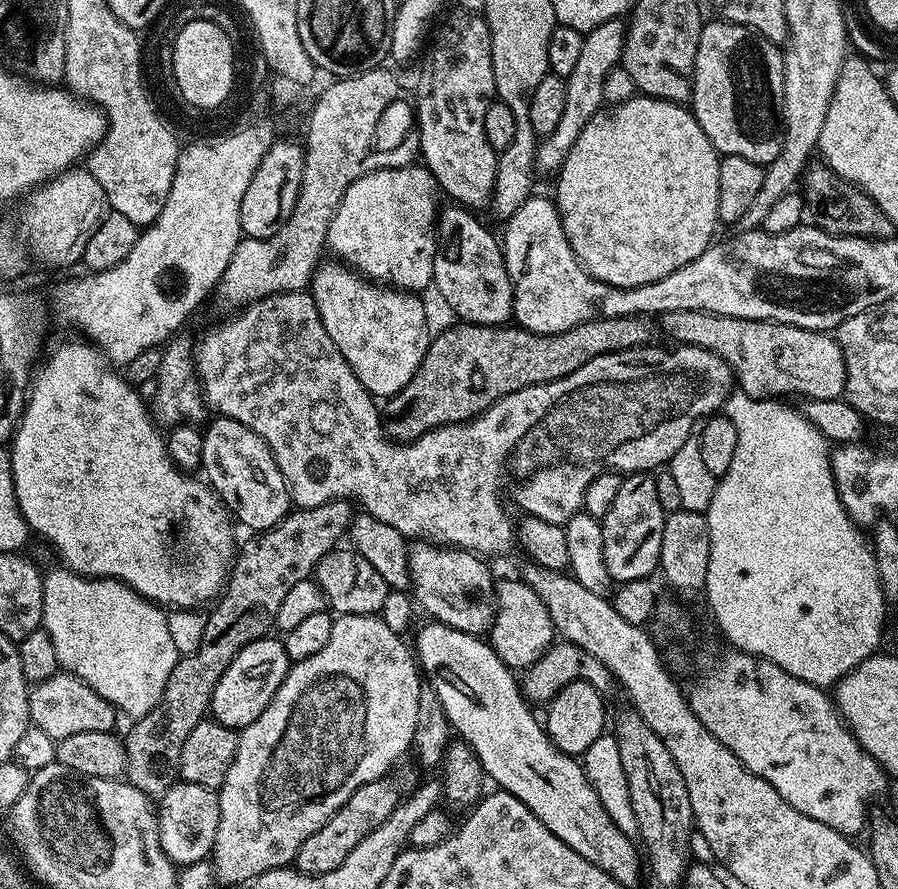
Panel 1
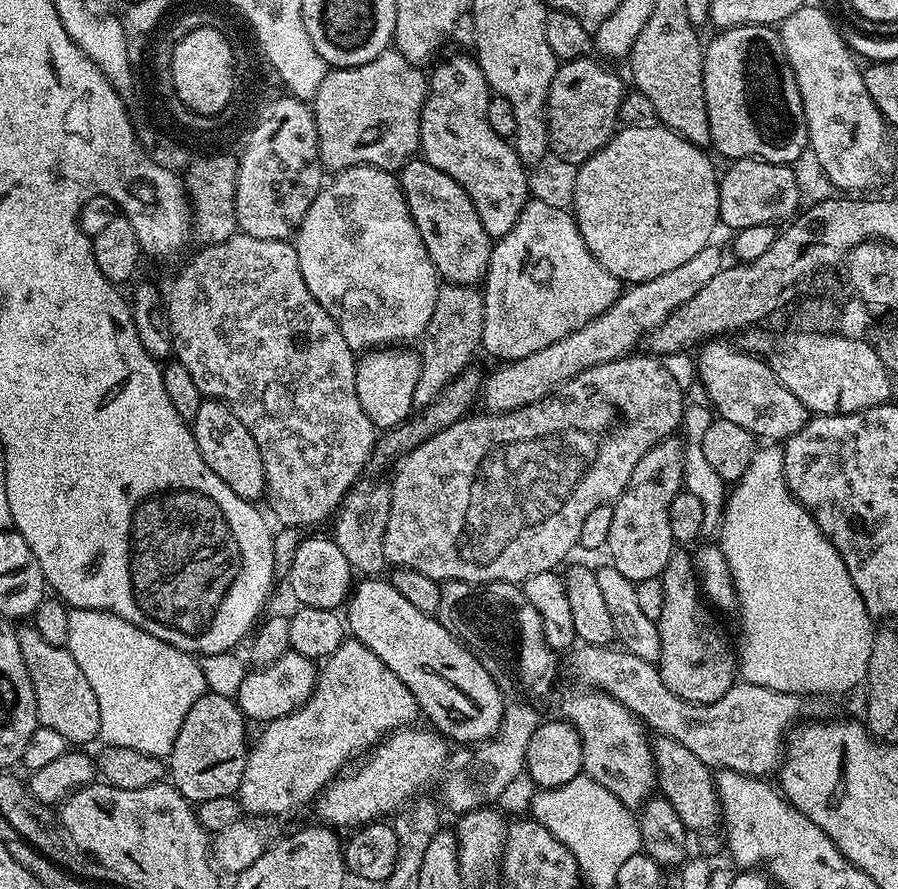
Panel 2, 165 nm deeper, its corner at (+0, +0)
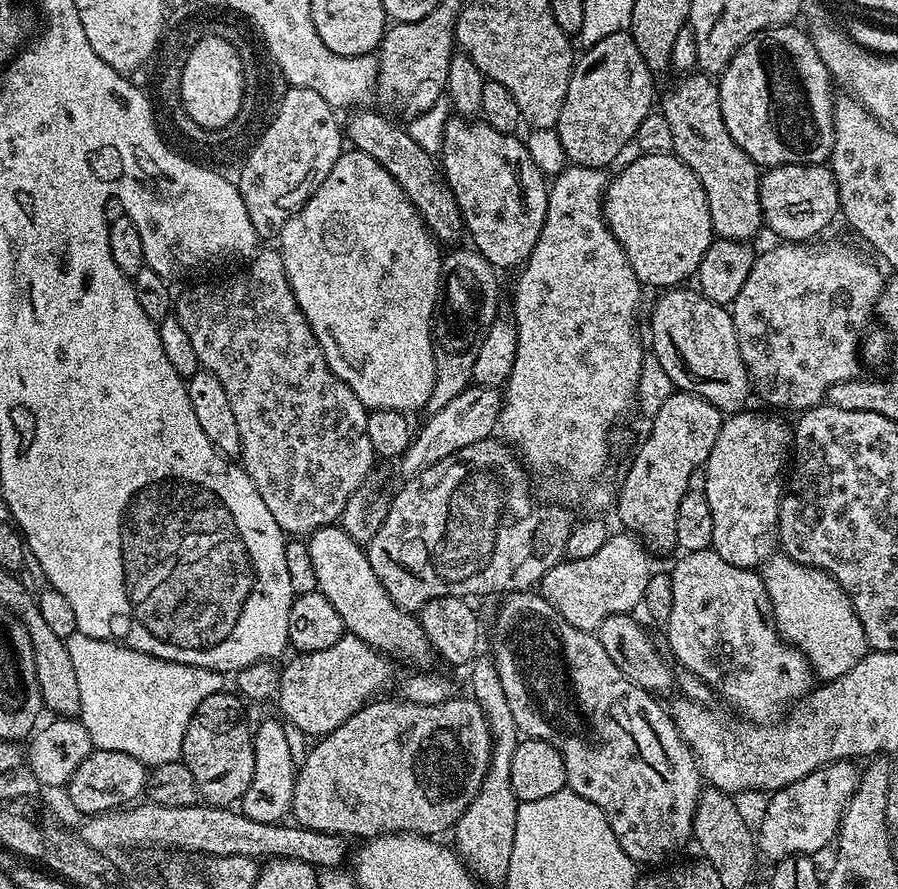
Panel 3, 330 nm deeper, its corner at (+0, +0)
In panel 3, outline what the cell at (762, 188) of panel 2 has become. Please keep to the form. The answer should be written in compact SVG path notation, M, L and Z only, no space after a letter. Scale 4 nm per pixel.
M777 164L760 177L763 227L784 242L808 242L840 212L840 195L831 167L824 164Z

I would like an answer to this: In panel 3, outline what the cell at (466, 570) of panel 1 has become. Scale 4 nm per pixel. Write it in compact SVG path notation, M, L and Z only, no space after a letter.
M535 591L513 592L505 595L501 600L504 601L500 604L500 625L496 628L496 636L500 640L493 642L490 655L496 663L503 693L506 694L506 700L510 704L510 711L514 714L514 722L517 723L519 731L525 737L550 742L550 746L554 746L558 750L558 754L562 754L562 762L566 764L567 787L582 794L582 798L586 798L586 802L594 802L594 806L598 806L598 810L602 810L602 814L606 814L606 822L610 822L610 830L614 830L616 841L622 846L622 850L626 850L629 858L640 866L656 866L667 861L664 859L675 848L682 847L686 842L689 843L694 822L694 810L698 806L698 798L702 791L702 777L696 758L686 746L682 734L678 734L676 723L673 722L669 709L665 705L663 708L656 701L659 699L653 693L630 682L630 678L626 678L626 674L622 674L622 670L618 670L618 666L614 666L613 660L607 656L606 650L602 650L602 642L598 642L595 634L583 632L567 624L558 614L558 610L554 610L554 606L550 606L550 602L546 602Z

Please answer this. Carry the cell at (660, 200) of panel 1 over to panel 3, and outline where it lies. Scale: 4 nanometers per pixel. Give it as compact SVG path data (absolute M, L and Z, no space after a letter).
M640 154L637 160L632 160L617 176L613 175L607 189L604 193L604 220L608 223L608 228L614 234L614 238L622 246L622 250L626 254L626 258L630 262L630 266L634 270L634 274L640 280L641 285L648 284L655 290L667 290L685 283L684 279L695 277L698 266L702 262L702 254L706 254L708 247L712 245L714 233L712 223L710 222L710 206L706 202L706 194L702 190L702 186L698 182L698 178L690 171L687 166L681 162L674 154Z

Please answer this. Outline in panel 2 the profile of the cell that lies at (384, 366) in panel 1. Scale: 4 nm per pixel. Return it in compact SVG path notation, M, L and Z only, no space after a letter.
M385 346L365 351L356 361L356 389L361 410L378 429L404 423L414 412L414 385L418 383L420 358L408 346Z

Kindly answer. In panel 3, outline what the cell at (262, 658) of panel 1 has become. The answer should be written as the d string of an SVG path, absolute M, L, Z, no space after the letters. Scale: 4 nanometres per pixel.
M351 634L338 638L338 642L334 642L334 646L330 646L326 650L301 652L293 657L288 665L286 663L283 665L280 674L278 705L280 704L281 714L279 713L279 715L293 729L296 727L298 731L312 736L311 738L319 738L338 730L338 726L342 726L342 722L346 722L346 718L350 718L359 708L363 708L377 694L383 693L380 691L392 680L393 661L384 653L377 652L366 642L362 642L362 638Z

